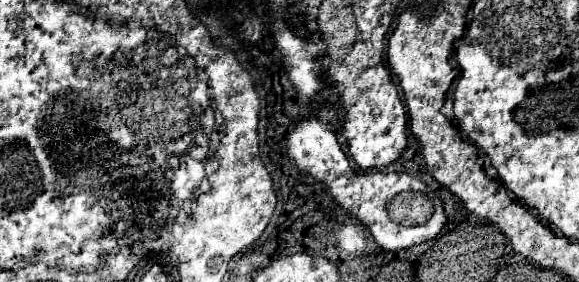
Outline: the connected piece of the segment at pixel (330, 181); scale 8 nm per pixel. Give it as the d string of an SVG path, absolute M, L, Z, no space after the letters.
M322 105L318 113L312 113L308 119L304 119L290 135L288 155L296 163L296 167L310 179L324 183L328 187L328 193L336 199L336 203L348 209L350 215L358 217L370 229L380 247L398 251L434 239L444 229L448 217L444 211L442 217L432 217L434 215L432 189L408 173L390 171L390 173L354 175L354 169L350 167L350 161L338 143L336 129L338 129L336 111L330 105Z

